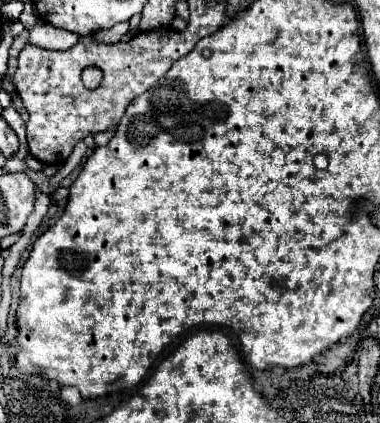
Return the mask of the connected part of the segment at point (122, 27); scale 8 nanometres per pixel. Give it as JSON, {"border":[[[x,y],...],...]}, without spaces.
{"border":[[[123,22],[123,24],[115,24],[113,28],[107,28],[107,30],[97,30],[97,32],[91,34],[91,38],[95,38],[97,42],[101,40],[101,42],[107,42],[107,44],[115,44],[127,32],[129,32],[129,24]]]}

